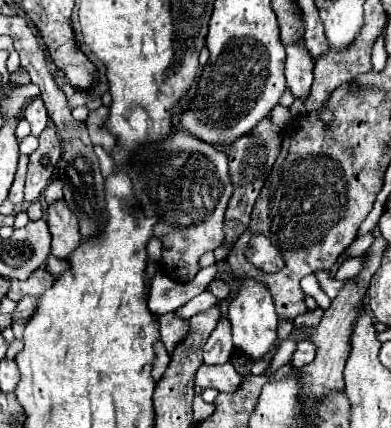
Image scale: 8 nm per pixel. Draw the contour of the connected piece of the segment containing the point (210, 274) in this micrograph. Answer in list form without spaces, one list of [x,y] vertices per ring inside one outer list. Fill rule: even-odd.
[[[216,266],[202,268],[194,282],[188,282],[186,286],[178,286],[178,282],[166,278],[166,274],[158,272],[154,276],[150,296],[148,296],[148,306],[156,316],[162,316],[166,312],[174,312],[176,308],[184,306],[188,300],[198,296],[200,292],[206,290],[206,286],[216,278]]]

